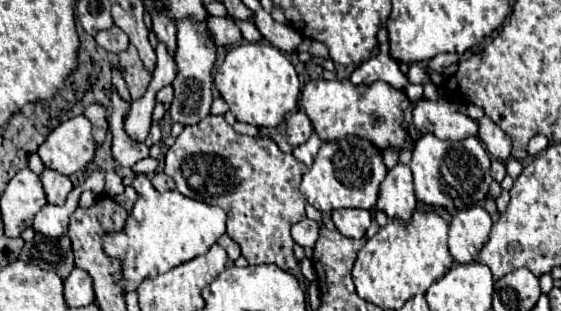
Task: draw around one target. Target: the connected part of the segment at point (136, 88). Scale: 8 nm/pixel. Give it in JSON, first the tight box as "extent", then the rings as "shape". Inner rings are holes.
{"extent":[114,44,154,100],"shape":[[[132,44],[128,46],[128,50],[118,52],[116,58],[118,60],[116,60],[114,68],[118,68],[122,78],[126,80],[132,100],[142,98],[142,94],[146,92],[154,72],[148,72],[148,68],[144,68],[144,64],[142,64],[142,60],[140,60],[140,56],[138,56],[138,52],[136,52],[136,48]]]}

